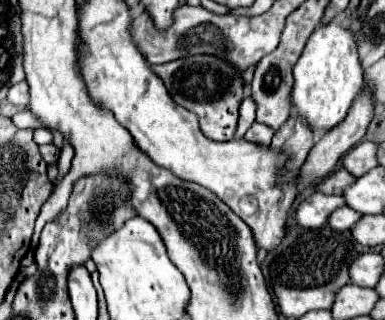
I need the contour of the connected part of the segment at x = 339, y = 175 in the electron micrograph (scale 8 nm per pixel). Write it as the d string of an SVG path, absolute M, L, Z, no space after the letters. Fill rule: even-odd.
M335 170L329 176L325 176L325 180L321 180L321 184L315 184L317 192L325 192L325 194L341 194L343 188L347 188L355 178L345 170Z

